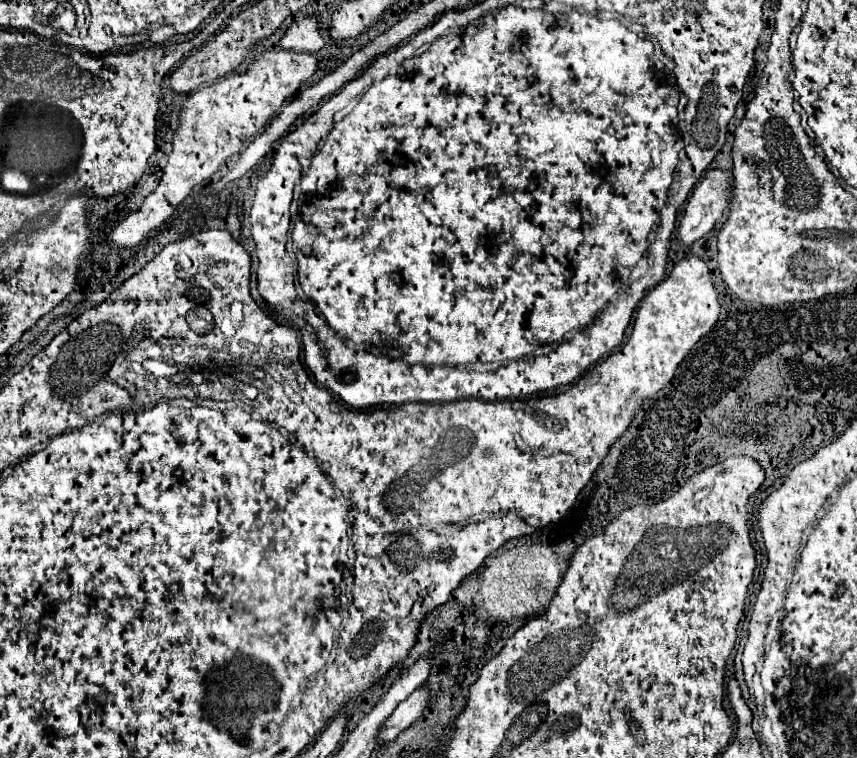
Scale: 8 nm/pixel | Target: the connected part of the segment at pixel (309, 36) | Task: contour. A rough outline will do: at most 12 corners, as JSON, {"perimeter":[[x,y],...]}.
{"perimeter":[[320,18],[294,22],[280,46],[318,52],[326,44]]}

